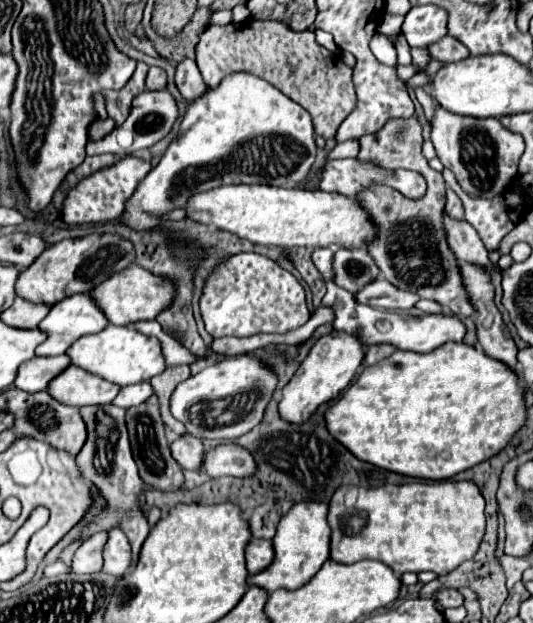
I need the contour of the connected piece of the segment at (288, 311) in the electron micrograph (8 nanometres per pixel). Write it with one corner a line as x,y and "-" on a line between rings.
249,252
234,255
214,269
200,298
200,310
212,338
288,332
310,318
300,282
268,257

